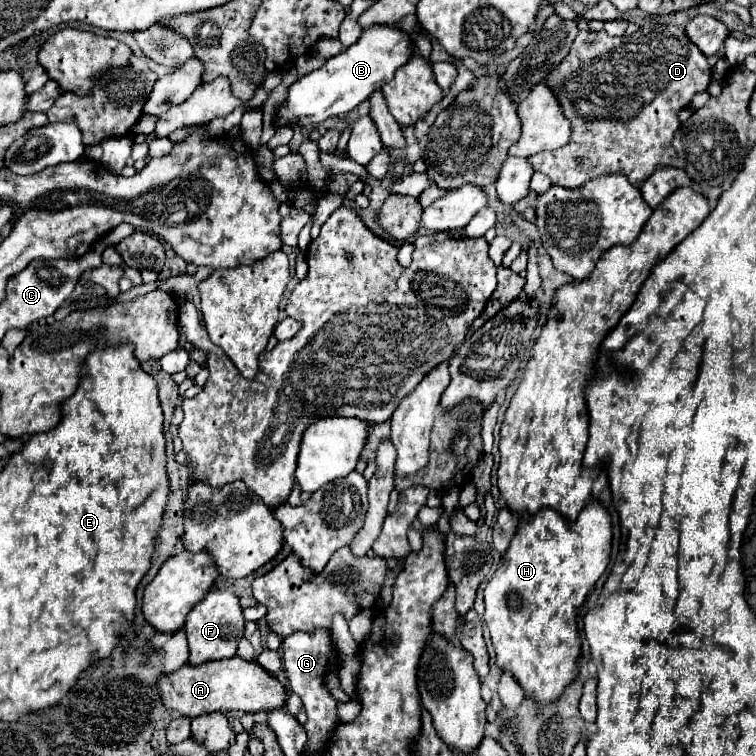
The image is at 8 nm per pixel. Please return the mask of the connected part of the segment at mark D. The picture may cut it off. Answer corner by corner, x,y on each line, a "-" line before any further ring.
652,24
644,26
632,36
612,38
606,32
582,30
566,60
550,72
546,84
558,96
566,118
572,122
572,138
556,152
542,152
530,156
534,172
542,172
552,180
552,186
578,188
592,178
606,174
624,174
632,186
640,188
650,174
660,166
684,168
684,162
674,154
672,138
680,126
678,112
690,104
696,92
708,90
712,82
712,68
706,56
686,38
682,26

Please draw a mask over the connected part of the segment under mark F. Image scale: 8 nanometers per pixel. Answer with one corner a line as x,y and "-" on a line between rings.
210,590
208,596
198,602
192,612
186,618
184,624
186,636
188,636
188,646
190,646
190,666
200,666
210,660
222,660
222,658
232,658
236,656
236,646
240,638
244,636
244,618
242,618
242,608
238,598
234,596
232,590

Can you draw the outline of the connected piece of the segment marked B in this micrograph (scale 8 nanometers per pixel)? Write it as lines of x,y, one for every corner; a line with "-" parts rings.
372,26
364,30
356,44
342,50
338,56
332,56
322,68
308,72
288,88
286,102
276,114
276,130
280,132
284,128
318,126
330,116
348,114
374,90
390,82
390,78
394,78
394,72
408,62
412,52
414,46
408,34
404,34
400,28

